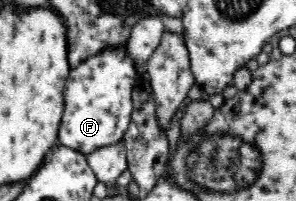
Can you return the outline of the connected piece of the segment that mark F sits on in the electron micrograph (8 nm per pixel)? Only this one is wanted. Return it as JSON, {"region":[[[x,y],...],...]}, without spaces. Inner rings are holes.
{"region":[[[127,42],[103,47],[77,66],[72,66],[63,91],[65,108],[57,144],[89,154],[122,139],[132,117],[132,93],[139,75]]]}

